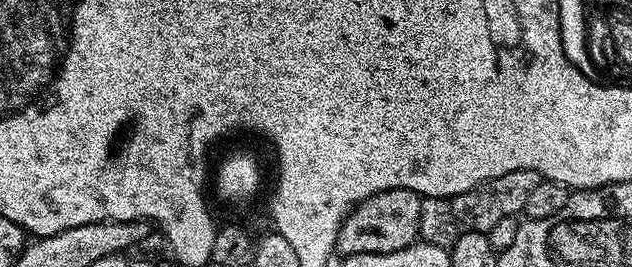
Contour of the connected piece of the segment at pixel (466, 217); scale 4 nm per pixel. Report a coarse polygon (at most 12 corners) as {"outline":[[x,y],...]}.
{"outline":[[513,170],[465,194],[426,197],[419,235],[450,249],[518,217],[539,173]]}

